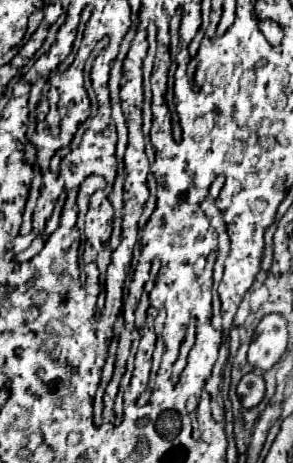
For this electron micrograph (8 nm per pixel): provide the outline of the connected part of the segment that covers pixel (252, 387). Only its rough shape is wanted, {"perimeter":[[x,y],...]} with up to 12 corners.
{"perimeter":[[257,371],[247,373],[237,387],[245,409],[265,397],[265,381]]}

